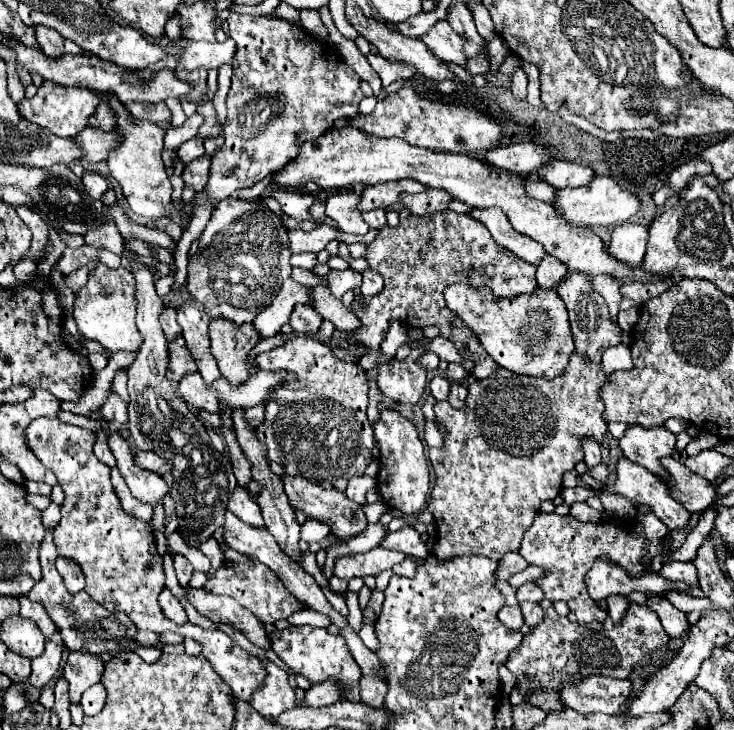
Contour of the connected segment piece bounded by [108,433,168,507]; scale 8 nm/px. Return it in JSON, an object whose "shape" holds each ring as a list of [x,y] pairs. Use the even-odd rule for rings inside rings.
{"shape":[[[112,433],[108,443],[118,461],[118,469],[122,473],[122,477],[126,479],[132,495],[136,499],[140,499],[142,503],[148,503],[150,507],[162,505],[162,497],[166,497],[166,493],[168,493],[164,479],[152,471],[144,471],[134,465],[134,461],[132,461],[134,455],[132,455],[130,447],[126,445],[126,441],[120,437],[120,433]]]}

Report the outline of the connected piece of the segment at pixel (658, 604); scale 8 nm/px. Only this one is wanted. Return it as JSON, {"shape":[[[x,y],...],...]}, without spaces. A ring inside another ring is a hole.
{"shape":[[[650,599],[648,605],[658,613],[660,621],[662,621],[662,627],[664,631],[676,639],[676,637],[682,637],[688,629],[690,629],[690,623],[686,619],[686,615],[682,611],[678,611],[670,601],[660,601],[660,599]]]}

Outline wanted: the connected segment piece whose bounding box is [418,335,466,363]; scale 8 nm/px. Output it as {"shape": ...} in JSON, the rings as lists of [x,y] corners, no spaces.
{"shape":[[[434,337],[434,339],[422,339],[422,343],[418,343],[418,345],[426,345],[432,353],[436,353],[442,361],[448,361],[448,363],[460,363],[462,359],[466,359],[466,357],[462,357],[456,349],[454,349],[454,345],[452,345],[452,341],[448,341],[448,339],[444,339],[444,337]]]}

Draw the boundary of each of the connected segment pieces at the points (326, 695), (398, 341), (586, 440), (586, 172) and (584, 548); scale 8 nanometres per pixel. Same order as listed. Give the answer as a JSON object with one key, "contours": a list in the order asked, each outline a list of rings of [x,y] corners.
{"contours":[[[[324,681],[318,685],[312,685],[306,691],[306,707],[328,707],[334,705],[336,701],[340,701],[340,685],[336,685],[336,681]]],[[[392,321],[390,323],[390,331],[386,333],[386,339],[382,341],[382,353],[384,353],[384,359],[392,359],[396,355],[396,349],[406,343],[408,337],[406,337],[406,327],[400,323],[400,321]]],[[[580,437],[580,445],[584,449],[584,463],[588,467],[594,467],[600,463],[600,445],[592,441],[592,437]]],[[[558,159],[550,161],[546,167],[538,169],[536,175],[556,189],[582,187],[582,185],[588,185],[596,177],[590,167],[570,163],[570,161],[558,161]]],[[[538,513],[532,527],[526,531],[526,535],[522,539],[519,553],[528,561],[528,565],[536,565],[536,567],[544,569],[544,575],[534,583],[544,591],[546,599],[564,601],[570,607],[570,611],[576,615],[578,623],[590,623],[590,621],[604,623],[608,613],[602,611],[600,605],[596,601],[592,601],[592,597],[588,597],[588,589],[584,585],[584,577],[590,571],[590,567],[594,565],[594,561],[598,561],[600,557],[608,557],[608,561],[616,561],[616,565],[620,565],[630,577],[640,577],[646,561],[656,557],[662,551],[662,547],[664,547],[662,541],[648,541],[642,533],[636,533],[634,519],[614,519],[610,523],[582,523],[570,515],[562,517],[556,513],[550,513],[550,515]]]]}

